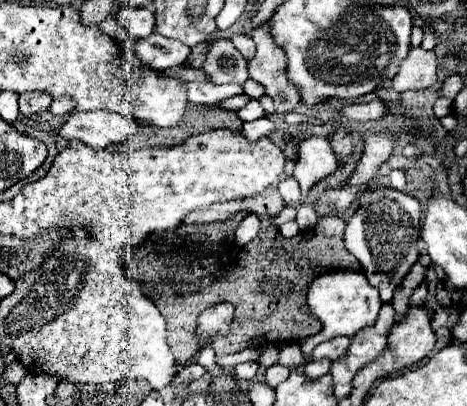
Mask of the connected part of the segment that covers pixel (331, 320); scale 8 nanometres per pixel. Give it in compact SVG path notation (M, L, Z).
M335 270L335 272L323 274L321 278L317 278L311 284L309 294L307 294L307 304L309 304L309 310L321 322L321 330L317 334L313 334L311 338L305 338L301 342L301 352L303 352L305 360L309 358L309 354L313 352L313 348L319 342L325 342L325 340L337 338L337 336L353 338L361 328L373 326L373 322L377 322L381 298L379 298L379 290L369 284L369 280L365 278L363 272Z

